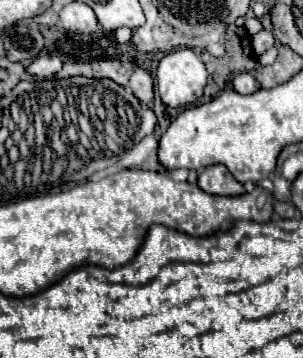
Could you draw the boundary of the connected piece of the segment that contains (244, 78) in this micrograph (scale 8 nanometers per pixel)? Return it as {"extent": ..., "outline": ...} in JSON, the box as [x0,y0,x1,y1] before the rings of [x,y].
{"extent":[232,73,260,95],"outline":[[[238,73],[234,79],[232,79],[232,87],[236,93],[240,95],[252,95],[260,89],[256,77],[252,73]]]}

